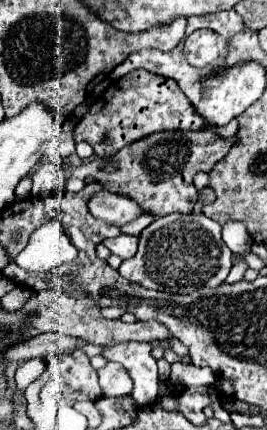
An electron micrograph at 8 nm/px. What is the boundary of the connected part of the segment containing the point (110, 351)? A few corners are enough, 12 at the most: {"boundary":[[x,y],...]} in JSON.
{"boundary":[[109,343],[101,353],[135,383],[133,397],[151,405],[159,395],[151,343]]}

